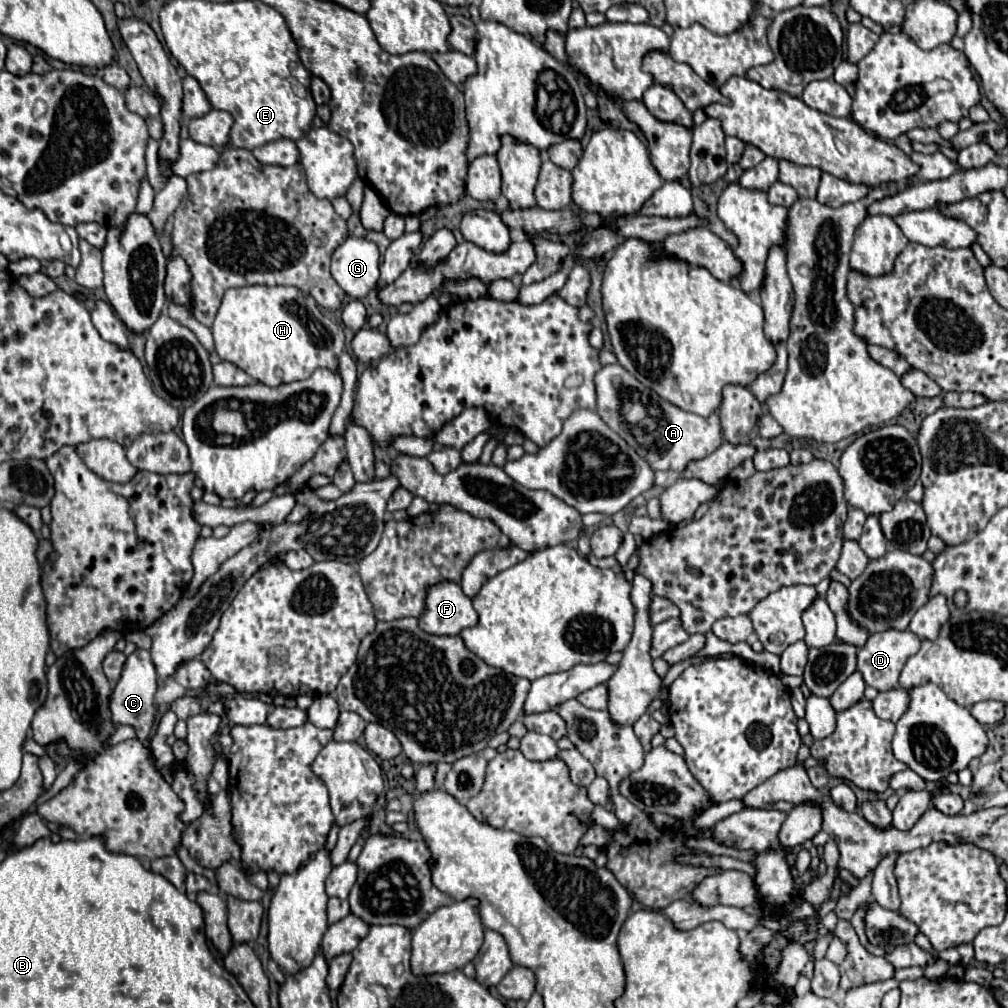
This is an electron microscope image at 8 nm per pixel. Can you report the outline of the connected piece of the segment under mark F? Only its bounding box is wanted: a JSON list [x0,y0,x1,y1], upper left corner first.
[418,581,478,635]

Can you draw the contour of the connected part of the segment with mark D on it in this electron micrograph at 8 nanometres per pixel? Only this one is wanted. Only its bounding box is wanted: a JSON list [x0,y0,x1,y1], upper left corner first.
[858,629,920,691]

